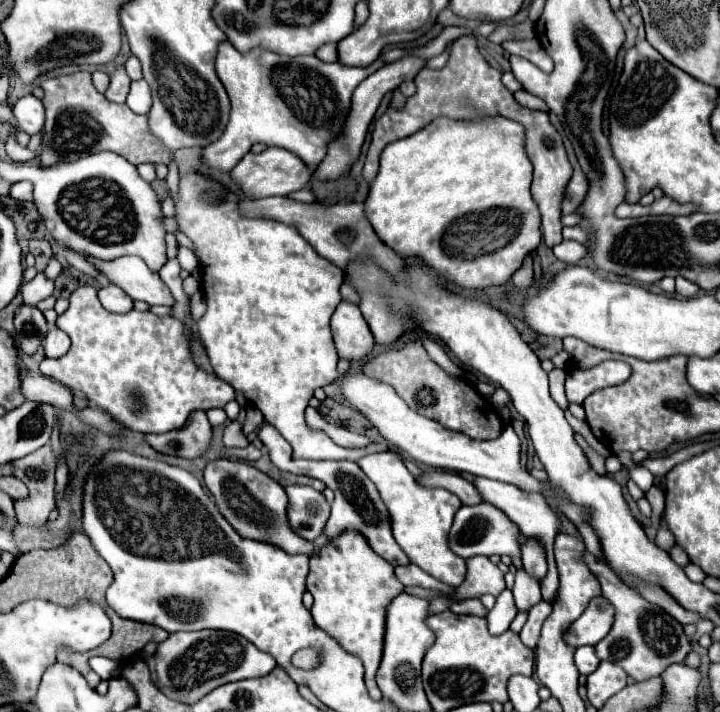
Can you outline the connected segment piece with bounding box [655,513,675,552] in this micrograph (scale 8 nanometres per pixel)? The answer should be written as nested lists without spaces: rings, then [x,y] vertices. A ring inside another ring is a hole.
[[[664,513],[661,516],[660,527],[657,531],[655,544],[668,552],[675,545],[675,538],[667,527],[666,522],[663,519]]]

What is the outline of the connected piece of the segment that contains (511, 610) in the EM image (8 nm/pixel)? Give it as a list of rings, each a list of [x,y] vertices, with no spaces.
[[[504,589],[498,597],[496,597],[496,605],[492,611],[488,611],[486,619],[488,619],[488,629],[492,635],[500,635],[504,631],[508,631],[512,619],[516,617],[518,609],[514,605],[514,597],[510,589]]]

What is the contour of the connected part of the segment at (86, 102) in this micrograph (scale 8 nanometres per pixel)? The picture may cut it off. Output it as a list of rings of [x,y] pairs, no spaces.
[[[72,73],[46,79],[40,83],[44,89],[44,107],[46,123],[42,129],[42,147],[40,147],[40,165],[52,167],[60,161],[76,161],[84,155],[98,151],[114,151],[134,165],[140,163],[162,163],[172,161],[172,153],[150,133],[148,117],[134,113],[128,105],[118,105],[108,101],[92,85],[90,73]]]

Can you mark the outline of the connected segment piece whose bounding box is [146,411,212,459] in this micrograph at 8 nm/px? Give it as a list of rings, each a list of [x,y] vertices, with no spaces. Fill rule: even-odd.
[[[194,411],[182,429],[146,435],[146,443],[164,455],[196,459],[202,457],[212,443],[212,425],[204,411]]]

